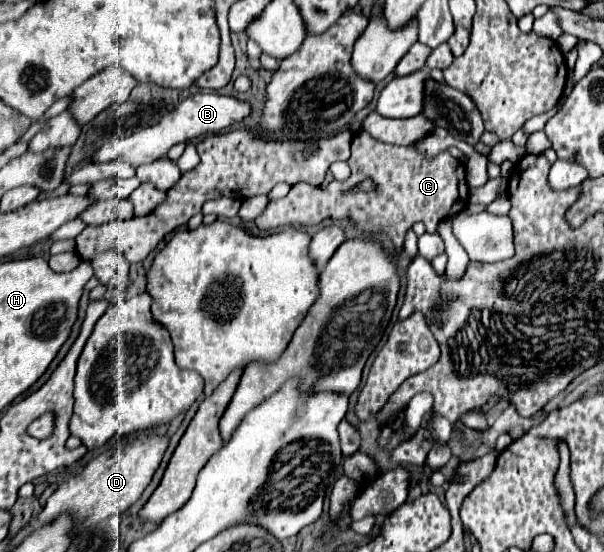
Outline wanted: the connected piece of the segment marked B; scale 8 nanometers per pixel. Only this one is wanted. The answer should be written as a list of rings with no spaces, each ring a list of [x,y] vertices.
[[[196,93],[196,95],[180,101],[176,105],[176,109],[172,109],[172,113],[166,113],[156,125],[140,129],[134,135],[126,137],[119,138],[116,134],[110,136],[98,149],[98,153],[92,157],[92,161],[104,163],[104,161],[120,159],[120,161],[126,161],[136,167],[144,165],[144,163],[154,163],[154,161],[166,157],[170,147],[174,147],[178,143],[192,143],[194,139],[198,139],[202,135],[220,135],[220,133],[230,131],[236,123],[242,123],[250,115],[250,111],[252,111],[250,103],[230,97],[230,95]]]

